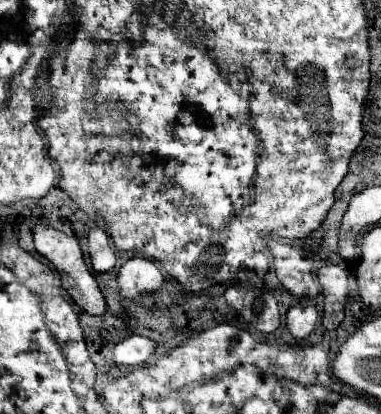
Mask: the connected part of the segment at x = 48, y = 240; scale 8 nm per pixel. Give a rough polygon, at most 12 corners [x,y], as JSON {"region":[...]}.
{"region":[[38,223],[36,251],[62,275],[68,295],[92,315],[104,295],[76,237]]}

